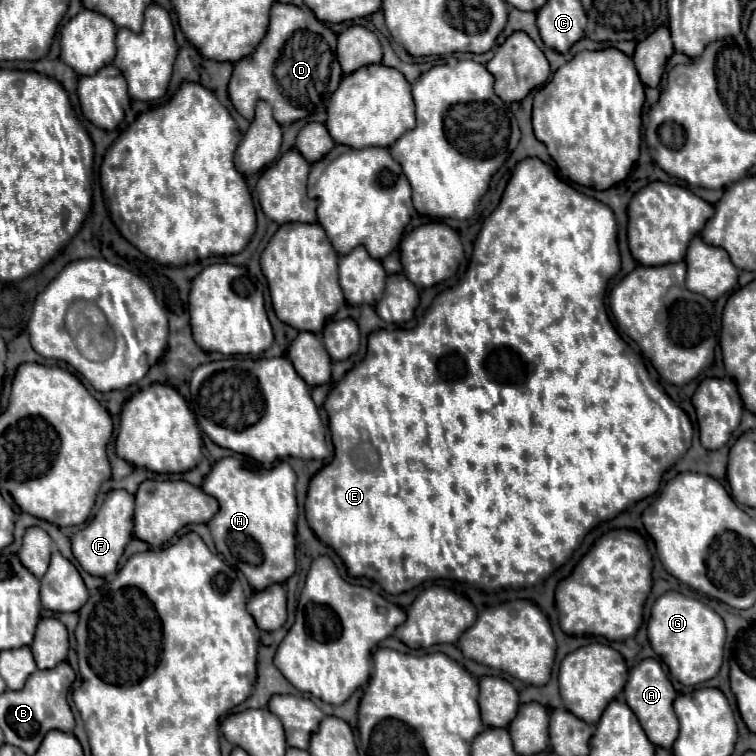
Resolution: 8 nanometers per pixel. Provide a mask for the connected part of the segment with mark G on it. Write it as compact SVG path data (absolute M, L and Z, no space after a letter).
M668 591L652 605L648 639L654 653L668 665L670 675L682 685L698 685L712 679L722 665L726 627L722 617L697 598Z

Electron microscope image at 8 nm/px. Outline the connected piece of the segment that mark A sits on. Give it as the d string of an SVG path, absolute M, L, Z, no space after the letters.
M644 659L630 671L628 683L624 687L624 699L626 699L628 707L636 713L648 739L662 749L670 749L678 737L678 719L672 709L672 703L676 699L676 691L672 687L670 679L666 677L662 665L656 659Z

